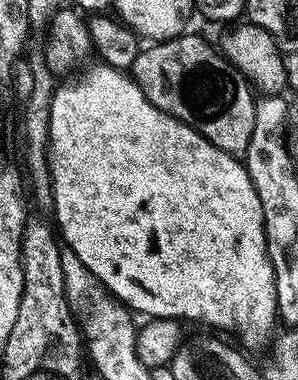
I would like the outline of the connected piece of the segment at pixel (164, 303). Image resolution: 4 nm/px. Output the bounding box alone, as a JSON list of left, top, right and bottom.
[45,66,277,347]

